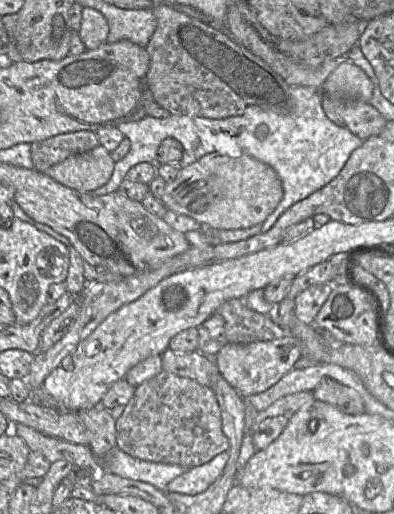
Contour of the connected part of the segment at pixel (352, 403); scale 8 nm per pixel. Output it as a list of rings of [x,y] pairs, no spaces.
[[[331,378],[323,379],[312,393],[315,400],[327,402],[345,414],[359,415],[365,412],[361,396],[351,387]]]

